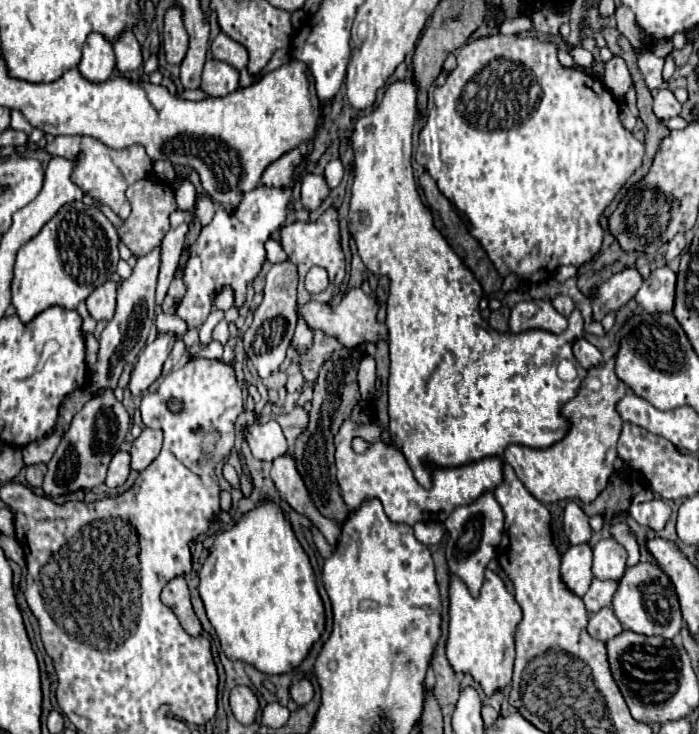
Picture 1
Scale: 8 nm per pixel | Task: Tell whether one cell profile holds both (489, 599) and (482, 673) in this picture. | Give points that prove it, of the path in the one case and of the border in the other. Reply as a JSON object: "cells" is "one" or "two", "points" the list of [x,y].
{"cells":"one","points":[[484,636]]}

